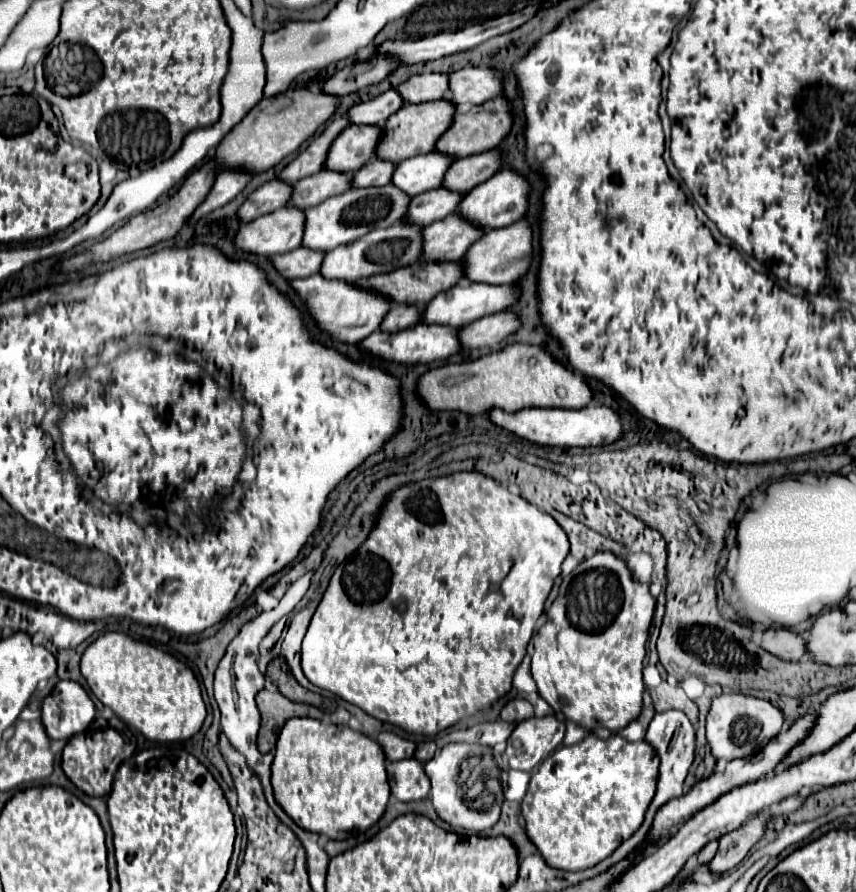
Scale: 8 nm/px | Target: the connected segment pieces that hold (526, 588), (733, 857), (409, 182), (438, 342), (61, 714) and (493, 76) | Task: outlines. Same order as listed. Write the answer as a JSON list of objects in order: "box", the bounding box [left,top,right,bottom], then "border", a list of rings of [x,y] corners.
[{"box":[303,472,569,736],"border":[[[457,472],[451,476],[403,486],[391,494],[375,530],[367,538],[367,544],[347,558],[347,562],[337,566],[303,640],[303,672],[311,684],[341,696],[381,722],[389,722],[411,734],[435,736],[459,720],[493,706],[511,690],[513,674],[527,654],[527,644],[533,636],[535,622],[543,614],[545,600],[555,584],[555,578],[561,574],[561,564],[567,554],[569,538],[547,512],[535,508],[521,496],[511,494],[495,480],[479,472]]]},{"box":[709,812,769,874],"border":[[[769,812],[755,818],[755,822],[747,822],[747,826],[741,826],[739,830],[725,834],[719,840],[719,850],[717,850],[715,858],[709,862],[709,872],[723,874],[727,870],[735,868],[747,856],[747,852],[755,846],[755,842],[763,836],[763,826],[765,826],[767,816],[769,816]]]},{"box":[391,152,455,196],"border":[[[441,152],[413,156],[397,164],[397,170],[391,180],[395,182],[395,186],[415,196],[435,186],[441,186],[445,172],[449,170],[453,162],[455,158],[451,158],[449,154],[441,154]]]},{"box":[361,324,461,364],"border":[[[415,324],[407,330],[399,330],[399,332],[373,332],[371,336],[367,336],[361,344],[367,352],[389,360],[389,362],[401,362],[401,364],[429,364],[435,360],[445,360],[453,354],[457,354],[461,350],[461,342],[459,342],[459,332],[461,328],[455,326],[435,326],[435,324]]]},{"box":[41,680,95,740],"border":[[[61,680],[43,700],[41,722],[51,740],[69,740],[87,731],[95,717],[95,704],[73,680]]]},{"box":[449,66,503,104],"border":[[[467,66],[453,72],[449,78],[453,102],[459,104],[483,104],[503,92],[503,74],[491,66]]]}]

